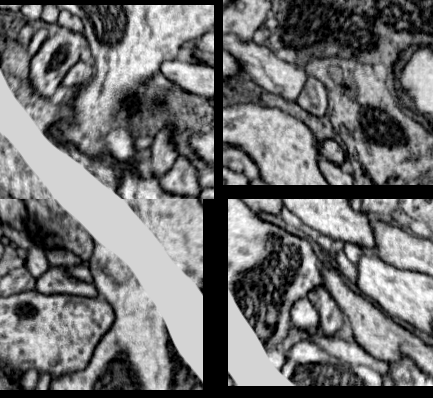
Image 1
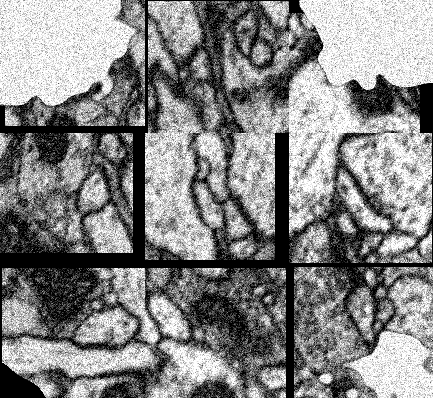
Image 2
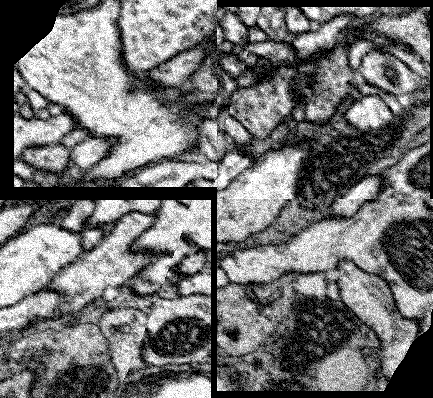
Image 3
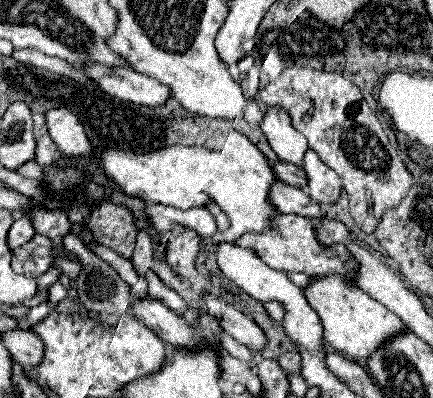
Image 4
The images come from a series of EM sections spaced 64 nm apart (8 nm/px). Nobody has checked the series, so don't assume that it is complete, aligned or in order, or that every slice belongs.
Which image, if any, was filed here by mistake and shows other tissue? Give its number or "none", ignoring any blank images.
none

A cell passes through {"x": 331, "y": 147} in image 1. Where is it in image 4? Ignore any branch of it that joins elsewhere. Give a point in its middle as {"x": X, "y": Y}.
{"x": 291, "y": 175}

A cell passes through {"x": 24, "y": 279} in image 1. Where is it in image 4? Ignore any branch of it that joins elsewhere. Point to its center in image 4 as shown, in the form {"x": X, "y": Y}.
{"x": 44, "y": 282}

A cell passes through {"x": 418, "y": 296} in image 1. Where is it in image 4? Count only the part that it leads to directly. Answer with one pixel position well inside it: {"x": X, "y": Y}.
{"x": 357, "y": 326}

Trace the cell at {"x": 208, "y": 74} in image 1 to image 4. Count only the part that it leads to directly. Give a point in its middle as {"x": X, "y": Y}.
{"x": 126, "y": 84}

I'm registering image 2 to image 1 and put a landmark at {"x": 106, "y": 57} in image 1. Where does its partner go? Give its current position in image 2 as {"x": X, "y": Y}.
{"x": 234, "y": 374}

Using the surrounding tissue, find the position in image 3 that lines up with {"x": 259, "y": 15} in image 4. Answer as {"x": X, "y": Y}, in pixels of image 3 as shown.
{"x": 373, "y": 323}

